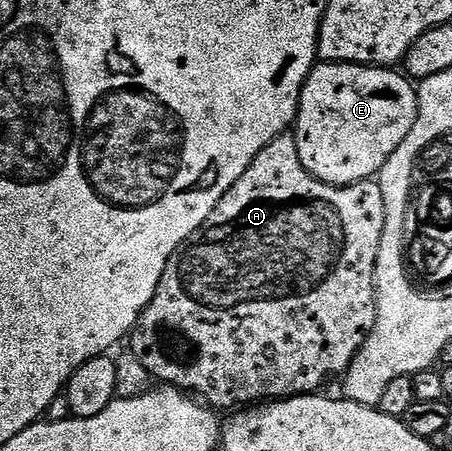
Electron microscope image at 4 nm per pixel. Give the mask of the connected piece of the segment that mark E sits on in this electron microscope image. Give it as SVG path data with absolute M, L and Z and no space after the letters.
M355 62L315 65L302 90L302 107L296 119L296 137L302 162L321 182L351 186L381 174L386 161L404 144L418 123L420 103L415 83L405 73L385 66L358 66Z

